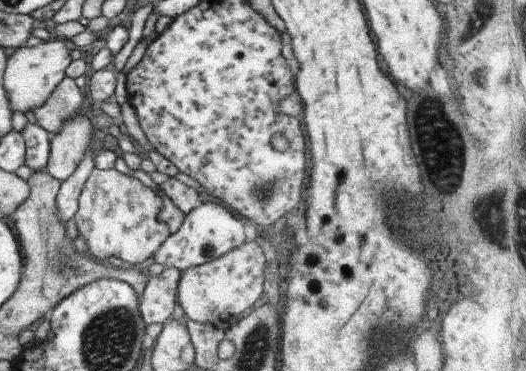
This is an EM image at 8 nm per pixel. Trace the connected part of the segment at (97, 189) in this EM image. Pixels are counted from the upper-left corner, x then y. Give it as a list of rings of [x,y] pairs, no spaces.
[[[94,167],[82,185],[72,219],[76,234],[85,243],[85,252],[96,263],[107,264],[107,258],[115,257],[132,266],[144,267],[169,235],[166,223],[158,220],[160,209],[162,199],[138,179],[114,168]]]

